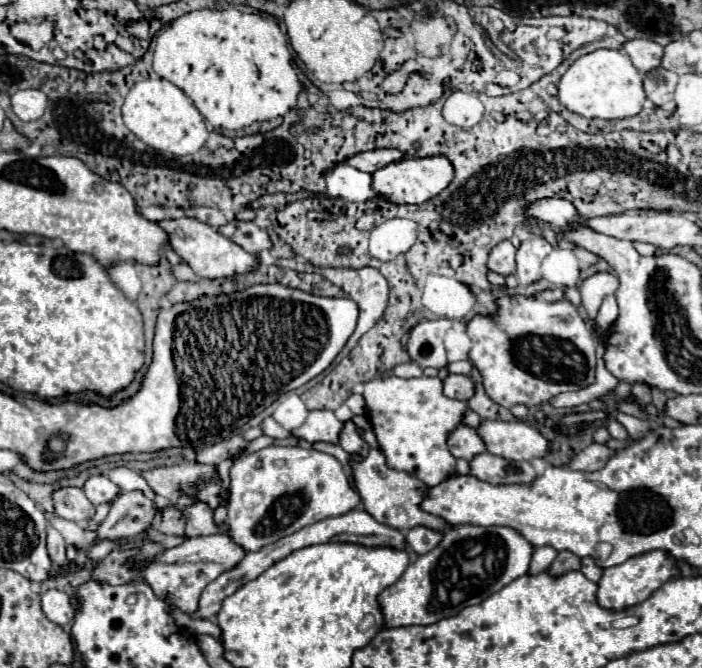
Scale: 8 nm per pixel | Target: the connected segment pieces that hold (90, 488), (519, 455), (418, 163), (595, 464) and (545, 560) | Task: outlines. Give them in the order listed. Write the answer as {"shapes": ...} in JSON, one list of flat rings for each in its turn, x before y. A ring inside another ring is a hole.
{"shapes":[[[92,475,84,483,84,493,92,505,100,505,106,501,114,501,116,495,120,493,120,489,104,475]],[[482,419,476,433,484,441,488,453,504,459,530,461,548,453,548,441,540,435,540,431,522,421]],[[432,155,432,157,416,157,416,159,404,159,394,161,392,165,386,165,384,169,378,169,374,173,374,189,386,197,392,203,424,203,436,195,440,195,452,181,454,167,448,157,444,155]],[[592,443,588,445,584,451,580,451,572,461,570,461,570,469,578,469,578,471,596,471,602,469,608,461,608,457,612,457,612,453,616,453,614,449,600,445,600,443]],[[536,547,532,563,530,563,530,573,542,573,542,571,546,571,552,565,552,561,556,559,556,553,558,551,552,549,552,547]]]}

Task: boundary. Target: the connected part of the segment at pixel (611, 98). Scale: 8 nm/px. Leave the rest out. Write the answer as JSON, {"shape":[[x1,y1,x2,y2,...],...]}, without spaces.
{"shape":[[596,49,588,55,578,57,560,77,556,97,572,113,608,121,636,115,646,101,642,75,632,65,628,55,618,49]]}

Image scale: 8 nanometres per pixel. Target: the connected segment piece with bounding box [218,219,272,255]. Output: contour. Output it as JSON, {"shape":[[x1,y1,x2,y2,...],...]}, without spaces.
{"shape":[[232,219,226,225,218,227,218,233,222,233,224,237,228,237,230,241,234,241,236,245,240,245,244,251,248,251,252,255,256,251,272,247,268,233,264,229,260,229,258,225,254,225,252,221,246,223,246,221]]}

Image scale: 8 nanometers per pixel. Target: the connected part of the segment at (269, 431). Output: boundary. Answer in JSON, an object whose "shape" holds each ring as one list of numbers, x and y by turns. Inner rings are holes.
{"shape":[[266,417,266,419,260,423,260,427,262,427,264,435,268,435,268,437,272,437,272,439,286,439,286,437,290,437,290,433,288,433,286,429,282,429,272,417]]}

